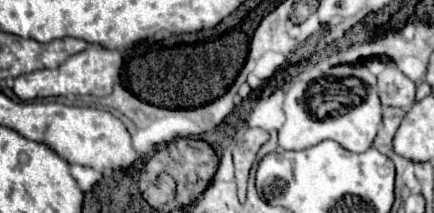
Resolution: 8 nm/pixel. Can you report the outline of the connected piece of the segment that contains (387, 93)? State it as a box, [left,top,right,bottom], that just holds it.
[377,67,415,109]

